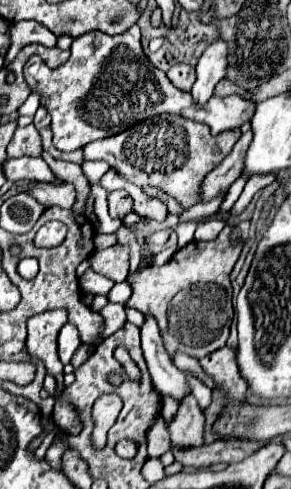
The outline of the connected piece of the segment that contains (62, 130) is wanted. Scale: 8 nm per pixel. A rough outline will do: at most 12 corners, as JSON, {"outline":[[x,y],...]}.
{"outline":[[137,25],[73,41],[69,61],[25,63],[53,145],[81,149],[173,113],[213,135],[255,103],[203,107],[153,67]]}

